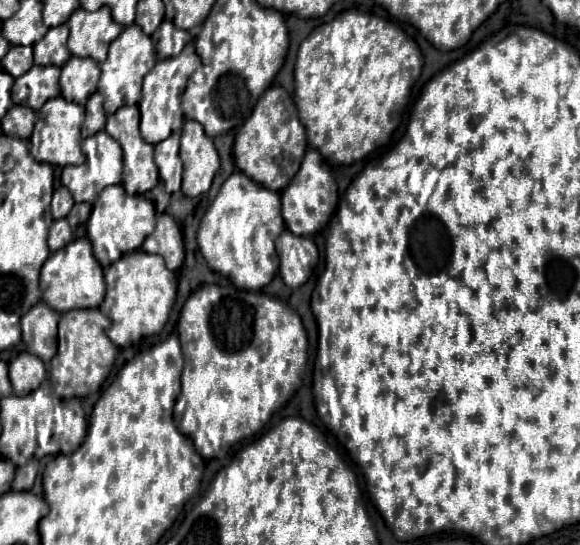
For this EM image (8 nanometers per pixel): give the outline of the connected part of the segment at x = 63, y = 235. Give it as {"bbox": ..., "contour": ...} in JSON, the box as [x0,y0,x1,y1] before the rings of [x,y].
{"bbox":[47,219,73,251],"contour":[[[57,219],[57,221],[53,221],[53,225],[51,225],[51,229],[49,229],[49,239],[47,239],[49,249],[51,249],[51,251],[57,251],[57,249],[69,245],[71,241],[73,241],[73,233],[71,233],[71,227],[69,227],[67,219]]]}

